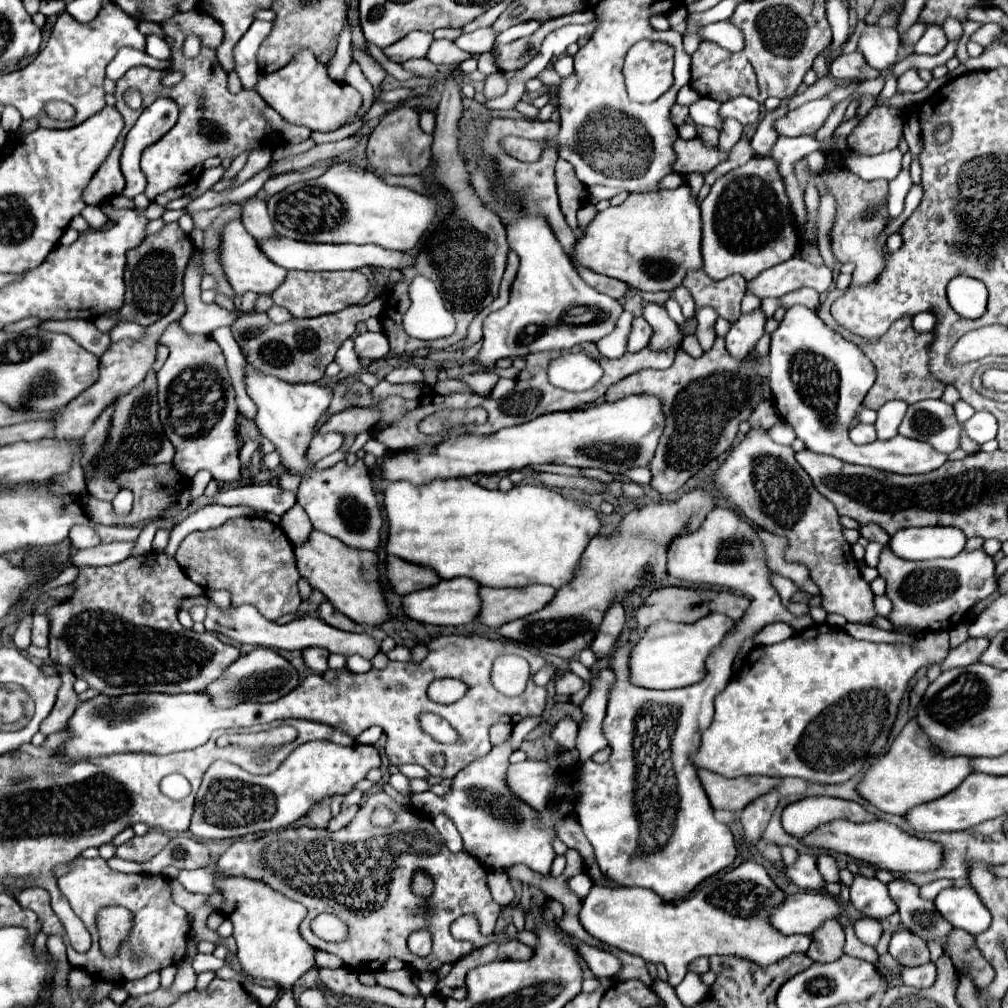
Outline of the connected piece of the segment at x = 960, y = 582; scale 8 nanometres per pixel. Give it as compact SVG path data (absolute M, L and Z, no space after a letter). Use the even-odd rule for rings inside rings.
M982 548L974 552L960 552L956 558L948 560L926 560L926 562L908 562L894 556L892 550L884 550L878 562L878 572L886 580L886 596L894 604L894 612L888 616L896 626L914 626L922 630L948 630L954 626L978 600L988 598L994 590L994 558L988 556Z

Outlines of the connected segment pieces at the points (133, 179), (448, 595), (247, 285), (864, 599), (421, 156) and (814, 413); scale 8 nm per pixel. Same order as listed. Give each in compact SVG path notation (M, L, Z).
M160 98L148 108L142 110L138 122L128 132L124 148L122 148L122 174L126 178L124 196L134 198L136 194L142 194L146 190L146 178L140 172L140 156L142 150L148 148L152 142L158 142L178 120L178 106L174 100Z
M452 578L442 580L430 588L422 588L416 592L410 592L402 598L404 614L410 620L416 620L420 624L434 624L434 626L460 626L476 620L480 600L478 600L478 584L470 578Z
M238 218L228 220L222 228L222 236L220 236L220 254L218 260L224 268L224 274L234 290L236 296L242 296L246 292L256 292L256 294L270 294L286 276L284 268L278 268L274 262L266 260L262 256L262 252L258 252L256 240L246 232L246 228L242 226L242 222Z
M758 424L750 426L744 440L728 454L724 464L716 470L714 486L728 504L732 504L742 516L746 516L746 520L750 520L752 524L756 524L762 530L784 536L788 540L784 558L788 562L804 564L810 570L810 578L820 586L822 608L826 612L842 614L851 623L870 624L874 620L877 616L873 604L874 594L870 584L862 578L858 562L850 552L850 544L846 542L846 538L842 534L844 526L840 524L836 506L814 488L810 476L796 462L790 446L782 446L782 444L774 442L762 426L758 426Z
M400 106L378 122L378 126L368 136L366 160L376 174L420 174L430 164L430 144L432 136L422 132L418 126L418 114L412 108Z
M794 306L786 312L784 320L772 334L772 346L770 346L770 388L774 394L774 402L778 408L778 414L792 424L796 436L806 444L808 450L816 454L828 454L834 458L840 458L848 464L864 464L882 472L894 472L894 474L926 474L936 468L940 468L948 456L934 450L930 444L922 440L912 440L906 436L894 436L890 440L876 440L870 446L858 446L848 438L848 428L854 420L854 408L856 408L856 396L866 396L866 392L872 388L876 380L876 370L872 362L848 340L844 340L838 332L830 330L814 310L806 306Z

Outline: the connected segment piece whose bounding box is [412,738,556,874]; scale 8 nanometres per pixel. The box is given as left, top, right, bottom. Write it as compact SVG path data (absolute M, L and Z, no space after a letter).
M508 738L506 742L494 746L486 756L474 760L462 772L458 772L448 796L439 797L431 791L414 794L412 806L432 818L440 812L448 814L464 840L464 850L476 854L486 870L504 870L512 864L526 864L534 872L548 874L556 856L552 850L554 832L534 828L536 812L514 798L504 786L504 774L512 752L514 748Z

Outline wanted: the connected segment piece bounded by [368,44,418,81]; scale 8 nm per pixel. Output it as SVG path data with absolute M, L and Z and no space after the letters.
M368 44L368 50L370 50L370 54L372 54L372 58L376 58L380 64L385 68L387 74L393 76L394 78L405 81L414 77L418 77L417 74L413 74L410 71L405 70L400 64L395 64L391 62L384 54L382 54L382 50L380 48L376 48L376 46L372 46L372 44Z

